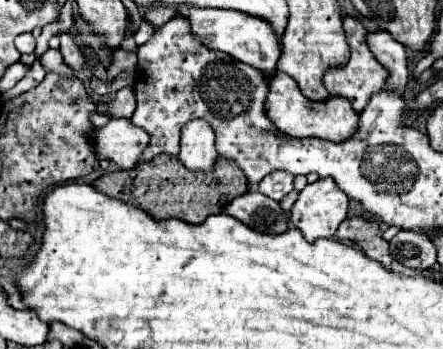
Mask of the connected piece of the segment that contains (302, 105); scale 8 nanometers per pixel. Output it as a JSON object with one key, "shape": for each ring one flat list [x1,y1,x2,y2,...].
{"shape":[[275,71,269,77,269,93,267,93,267,101,265,101,265,115,273,121,273,125,289,135,289,137,297,137,297,139,305,139,305,137,319,137,319,139,327,139,327,141,347,141,353,135,353,129,357,129,357,121,359,115,353,113,349,101,345,99,337,99,331,97,325,103,315,103,309,101,297,87,297,83,281,71]]}

